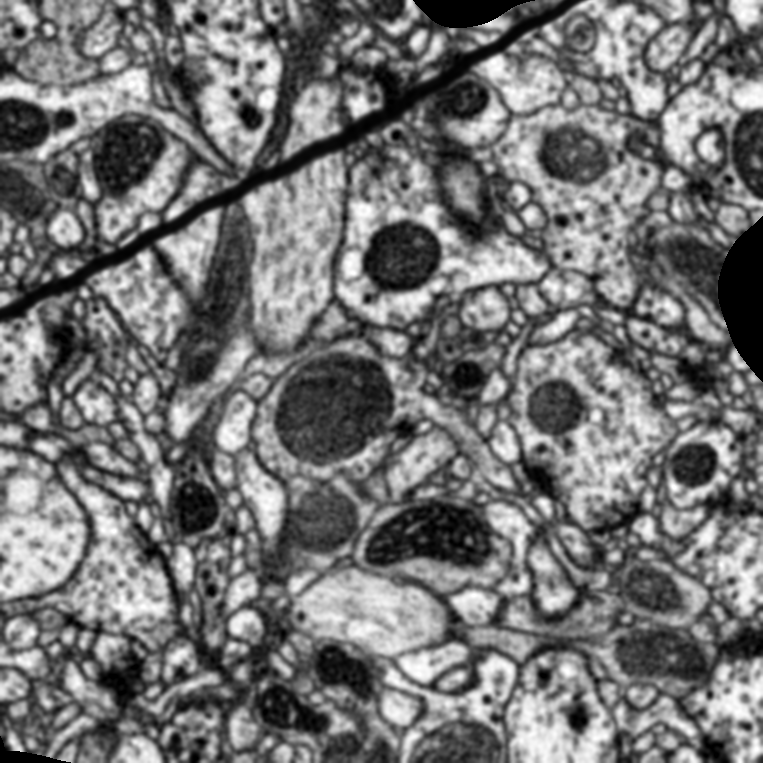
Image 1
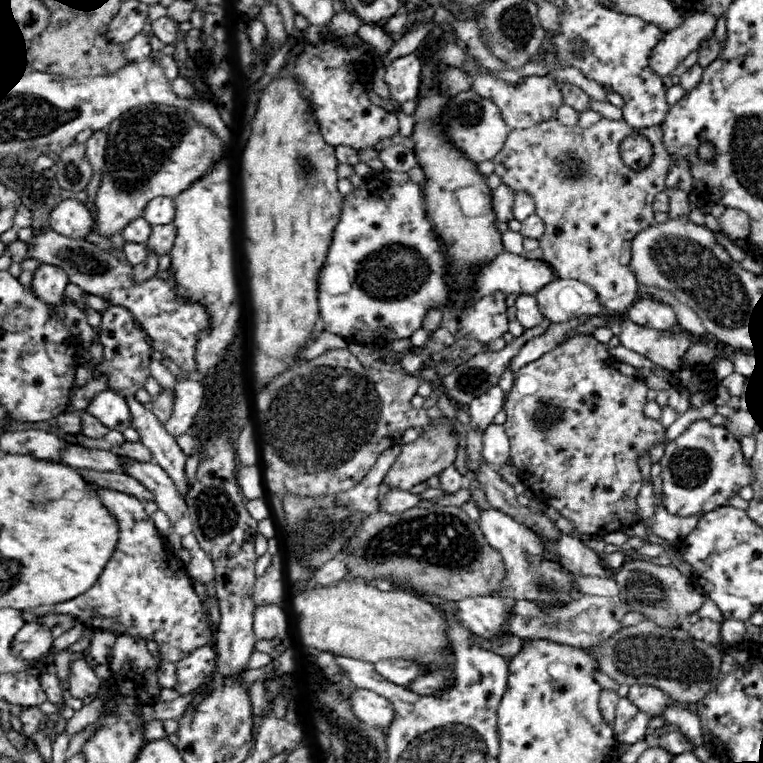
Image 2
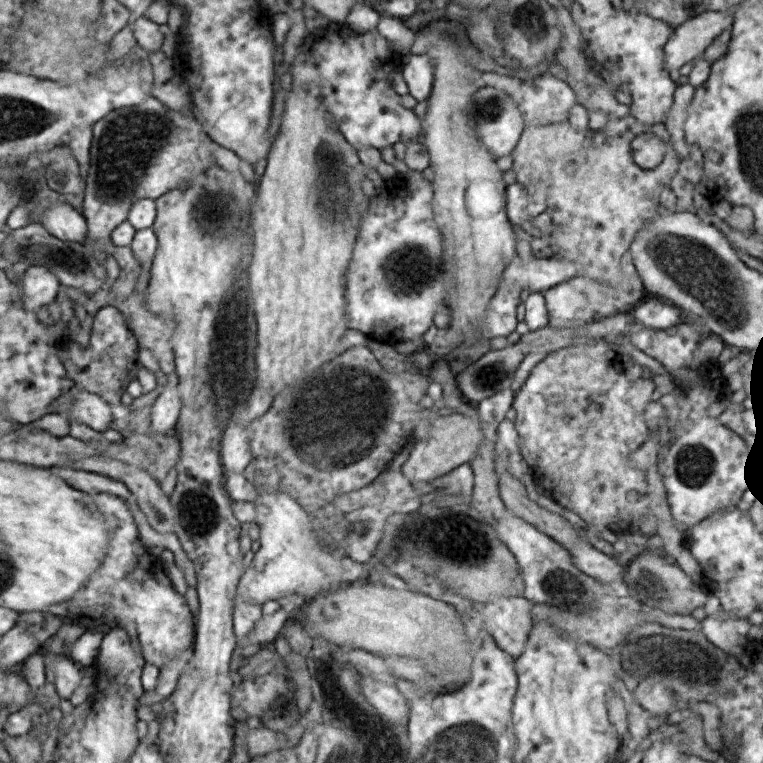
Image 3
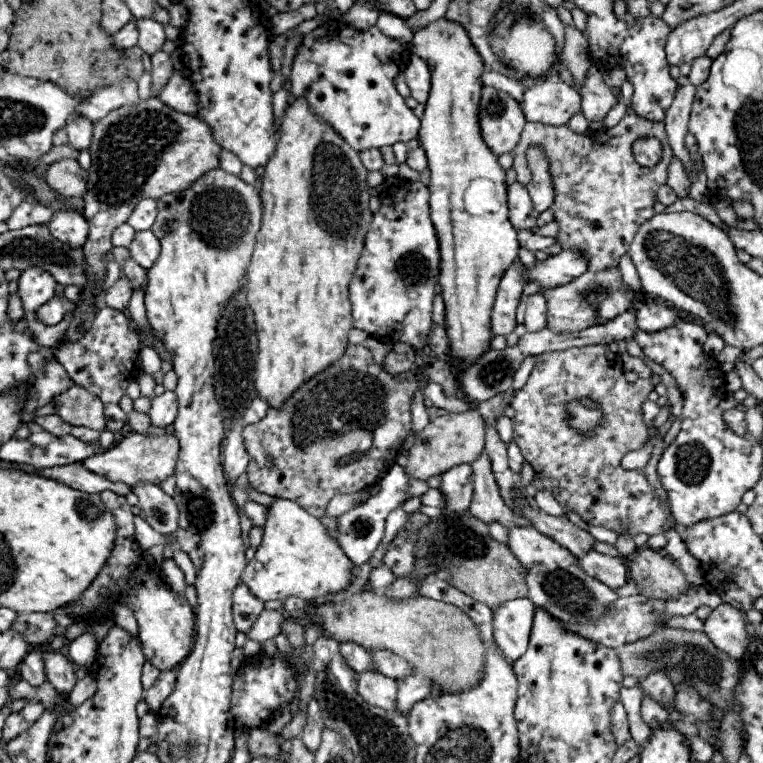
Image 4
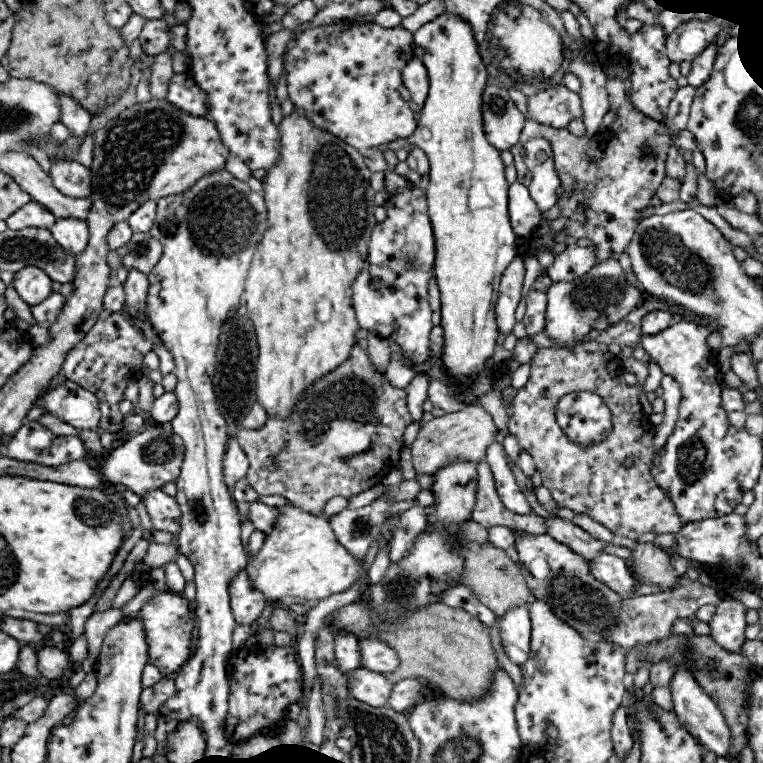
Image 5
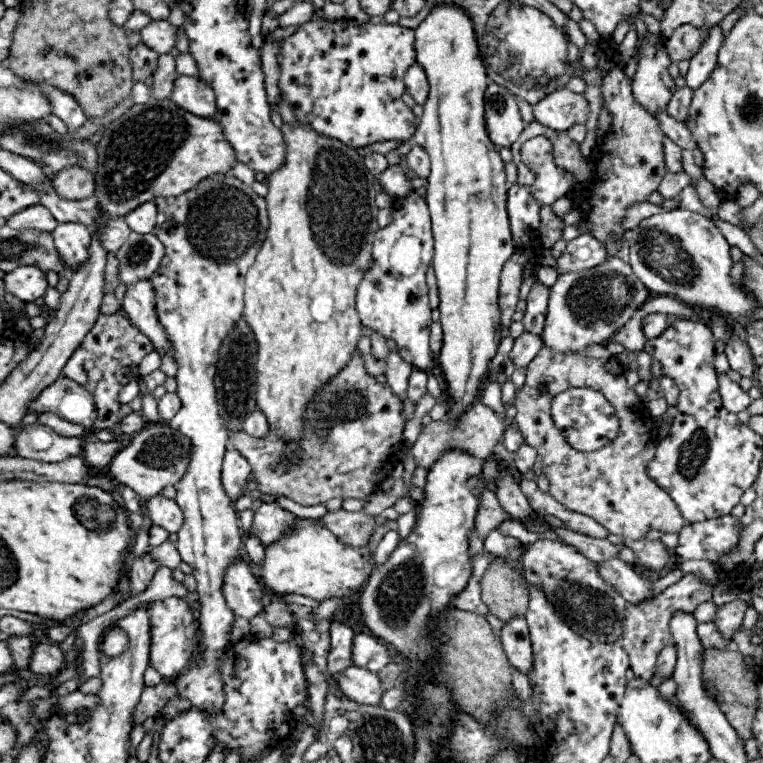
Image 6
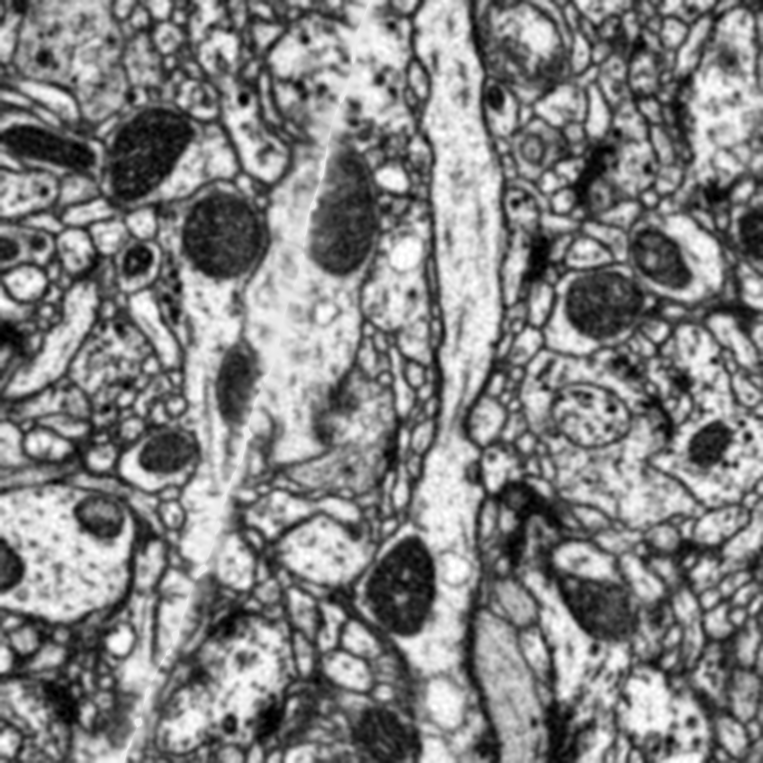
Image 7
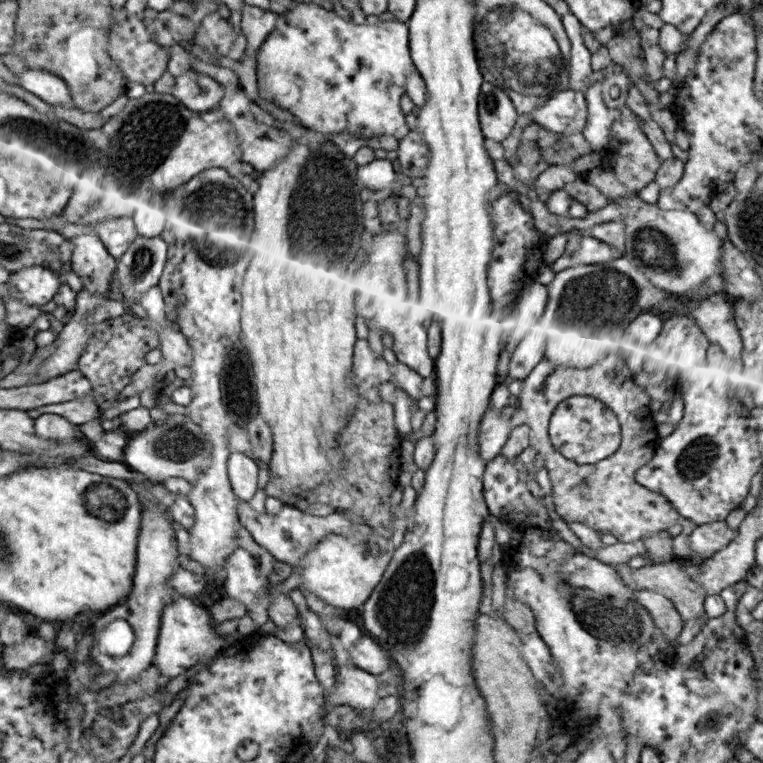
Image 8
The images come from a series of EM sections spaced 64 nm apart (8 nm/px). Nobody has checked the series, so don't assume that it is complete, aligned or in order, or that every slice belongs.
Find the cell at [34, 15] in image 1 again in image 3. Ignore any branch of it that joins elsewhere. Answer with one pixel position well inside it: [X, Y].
[6, 18]

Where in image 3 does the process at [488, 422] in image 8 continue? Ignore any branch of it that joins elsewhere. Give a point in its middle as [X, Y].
[454, 440]

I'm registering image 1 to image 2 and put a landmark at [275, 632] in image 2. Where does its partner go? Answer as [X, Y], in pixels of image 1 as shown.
[249, 627]

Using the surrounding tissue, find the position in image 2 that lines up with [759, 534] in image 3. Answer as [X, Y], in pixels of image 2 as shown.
[755, 534]

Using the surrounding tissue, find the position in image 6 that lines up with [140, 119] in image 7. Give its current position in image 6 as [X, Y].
[141, 117]

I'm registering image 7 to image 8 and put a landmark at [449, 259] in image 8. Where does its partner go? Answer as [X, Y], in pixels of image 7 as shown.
[463, 257]

